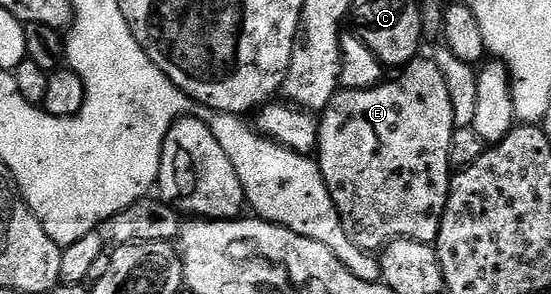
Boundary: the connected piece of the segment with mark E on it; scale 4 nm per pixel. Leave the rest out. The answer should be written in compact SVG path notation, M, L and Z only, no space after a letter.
M426 55L410 61L400 73L403 74L396 81L387 79L372 89L343 89L335 94L318 118L317 160L325 187L329 187L345 235L372 255L399 237L426 245L435 242L451 190L453 166L449 147L457 126L445 75L441 75L441 67Z

